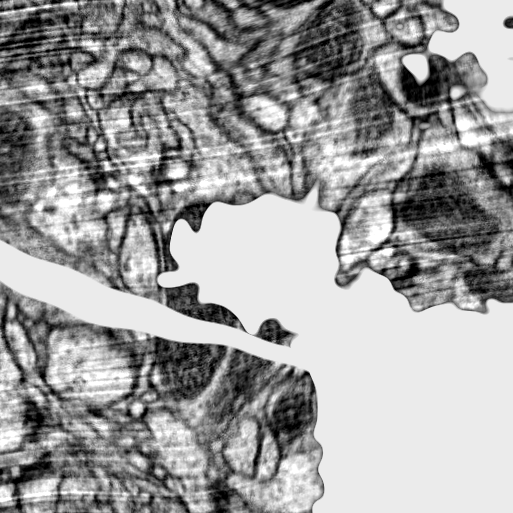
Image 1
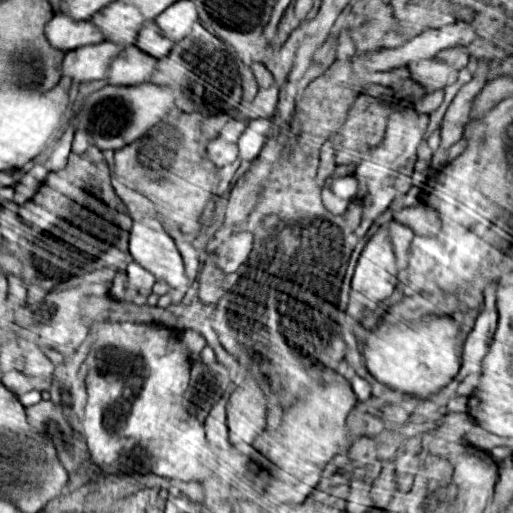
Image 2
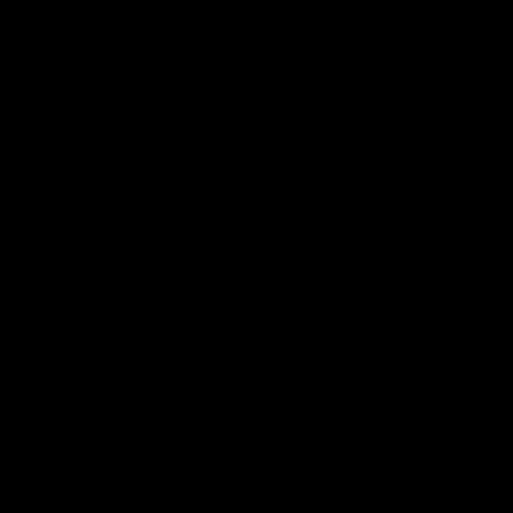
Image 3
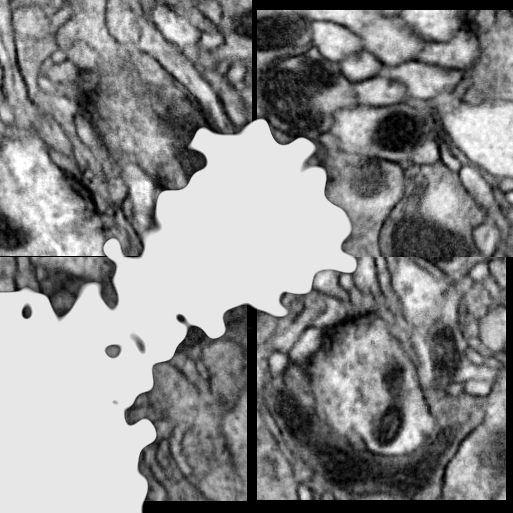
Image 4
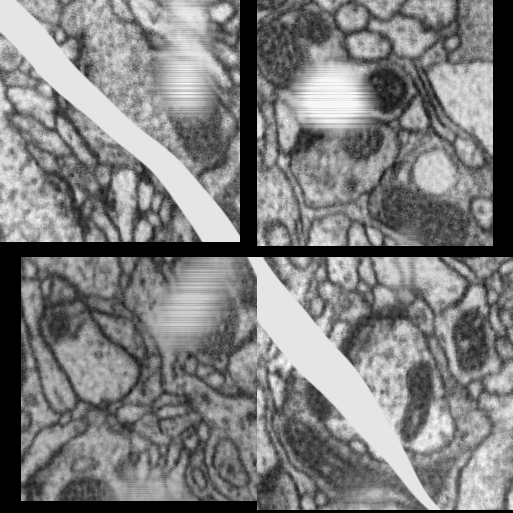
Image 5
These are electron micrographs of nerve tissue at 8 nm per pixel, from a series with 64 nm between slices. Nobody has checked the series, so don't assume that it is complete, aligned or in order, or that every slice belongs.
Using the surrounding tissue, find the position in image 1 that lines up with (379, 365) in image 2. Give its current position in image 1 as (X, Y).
(119, 386)

